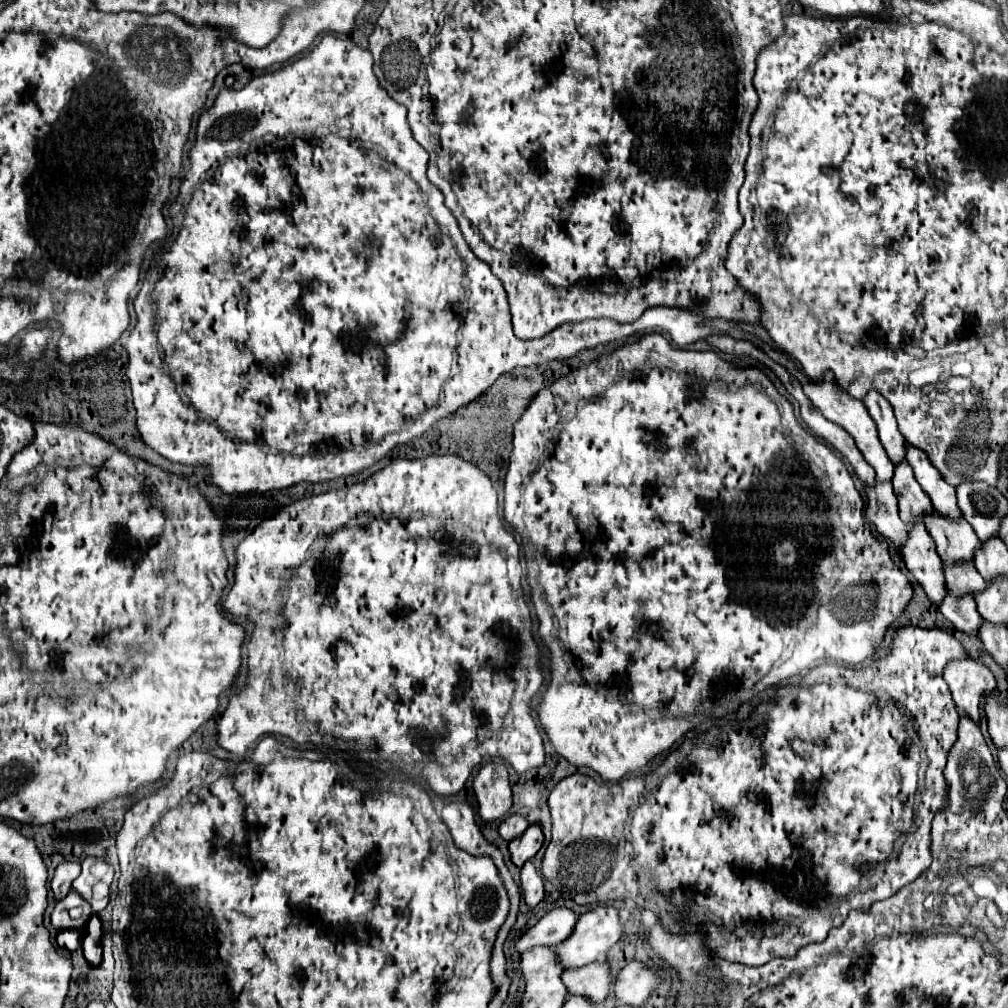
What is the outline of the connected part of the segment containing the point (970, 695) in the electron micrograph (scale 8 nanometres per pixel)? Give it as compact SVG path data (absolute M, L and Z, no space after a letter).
M972 657L954 659L944 667L944 681L950 687L950 693L954 697L958 711L978 721L980 697L984 697L986 693L992 693L996 687L996 681L990 669Z

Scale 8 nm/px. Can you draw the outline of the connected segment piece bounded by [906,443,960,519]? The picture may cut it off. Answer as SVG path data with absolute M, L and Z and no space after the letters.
M906 443L906 459L914 469L916 481L922 485L922 489L932 499L934 509L950 519L958 519L960 509L956 505L956 491L952 485L948 485L944 481L940 471L936 471L936 467L930 463L928 455L924 451L912 447L910 443Z

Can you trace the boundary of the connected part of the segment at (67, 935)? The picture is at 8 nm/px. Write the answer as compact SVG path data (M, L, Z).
M64 929L58 933L58 945L66 947L70 951L80 947L80 931L78 929Z

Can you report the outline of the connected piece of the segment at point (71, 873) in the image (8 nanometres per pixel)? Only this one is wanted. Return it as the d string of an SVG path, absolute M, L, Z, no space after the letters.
M64 861L56 867L54 877L52 877L52 891L54 891L56 899L62 899L70 891L76 875L80 875L80 863L78 861Z

